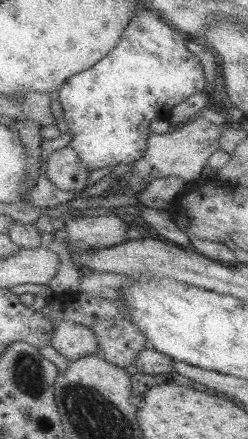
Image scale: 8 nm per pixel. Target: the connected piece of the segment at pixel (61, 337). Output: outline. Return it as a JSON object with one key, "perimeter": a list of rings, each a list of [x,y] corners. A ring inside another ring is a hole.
{"perimeter":[[[67,319],[55,327],[51,345],[69,362],[78,361],[86,356],[100,355],[101,351],[92,328]]]}

